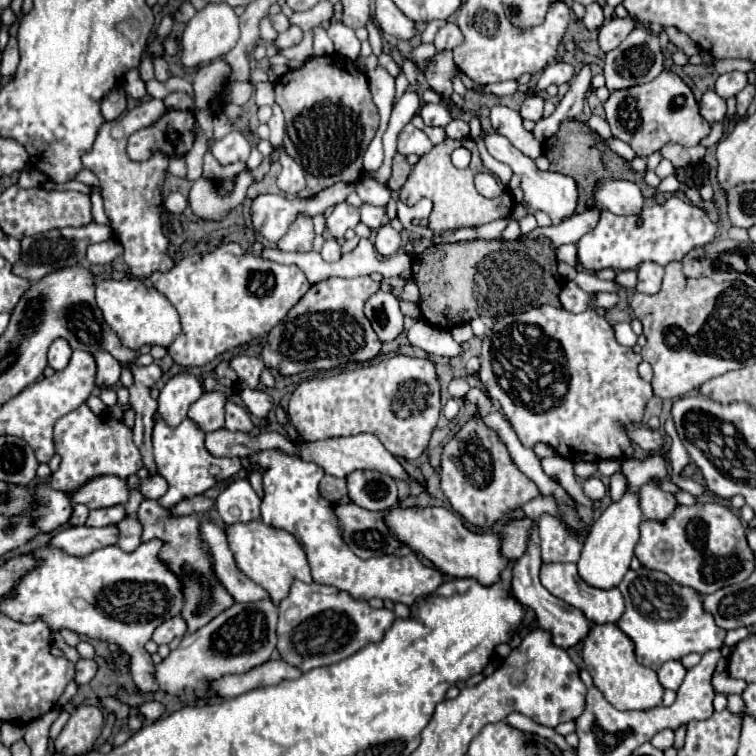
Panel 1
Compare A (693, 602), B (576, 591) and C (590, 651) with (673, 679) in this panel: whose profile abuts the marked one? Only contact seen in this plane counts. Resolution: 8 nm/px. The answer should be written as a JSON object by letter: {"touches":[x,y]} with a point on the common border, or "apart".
{"A":{"touches":[666,662]},"B":"apart","C":{"touches":[659,680]}}

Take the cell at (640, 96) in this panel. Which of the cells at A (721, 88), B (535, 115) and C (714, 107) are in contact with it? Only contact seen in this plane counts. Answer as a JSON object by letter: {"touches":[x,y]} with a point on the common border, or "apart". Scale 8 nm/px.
{"A":"apart","B":"apart","C":{"touches":[701,115]}}

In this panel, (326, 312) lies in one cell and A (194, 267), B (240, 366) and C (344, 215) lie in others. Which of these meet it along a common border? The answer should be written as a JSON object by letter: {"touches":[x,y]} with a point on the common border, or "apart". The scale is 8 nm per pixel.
{"A":{"touches":[289,309]},"B":{"touches":[262,361]},"C":"apart"}

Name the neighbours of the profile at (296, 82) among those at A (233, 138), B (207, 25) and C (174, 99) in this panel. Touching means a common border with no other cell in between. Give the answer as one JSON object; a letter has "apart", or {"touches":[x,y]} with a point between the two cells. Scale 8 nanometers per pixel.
{"A":"apart","B":"apart","C":"apart"}

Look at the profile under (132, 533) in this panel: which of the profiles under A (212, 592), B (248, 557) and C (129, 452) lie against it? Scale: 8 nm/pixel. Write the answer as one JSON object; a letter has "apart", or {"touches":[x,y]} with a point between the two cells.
{"A":{"touches":[142,528]},"B":"apart","C":"apart"}

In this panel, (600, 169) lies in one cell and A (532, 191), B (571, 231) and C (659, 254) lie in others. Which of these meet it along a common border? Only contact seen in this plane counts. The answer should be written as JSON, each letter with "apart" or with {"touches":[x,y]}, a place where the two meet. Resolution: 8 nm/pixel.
{"A":{"touches":[573,180]},"B":{"touches":[587,209]},"C":{"touches":[662,202]}}

